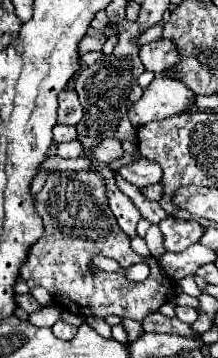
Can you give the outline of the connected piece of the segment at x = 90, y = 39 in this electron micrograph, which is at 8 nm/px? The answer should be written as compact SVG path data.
M89 29L87 35L85 35L85 39L83 39L83 43L81 43L81 51L79 51L79 53L83 55L83 53L87 53L87 51L101 51L103 43L105 43L103 33L97 31L97 29Z

